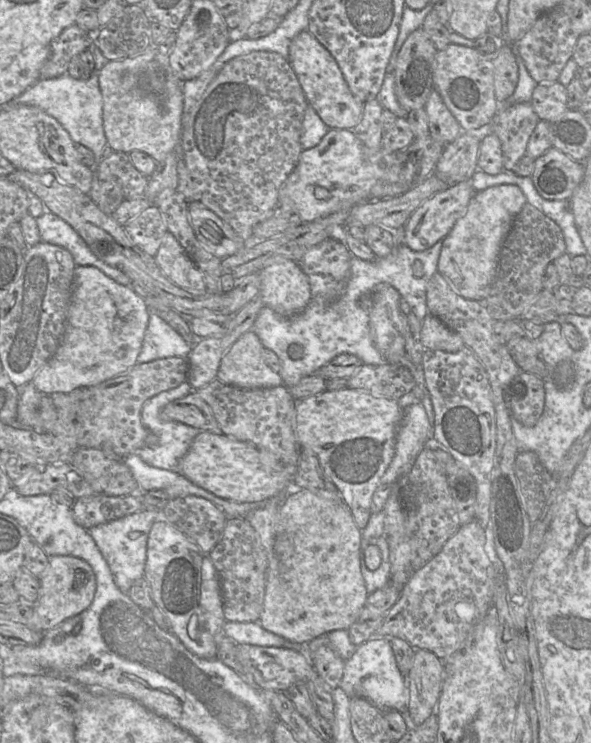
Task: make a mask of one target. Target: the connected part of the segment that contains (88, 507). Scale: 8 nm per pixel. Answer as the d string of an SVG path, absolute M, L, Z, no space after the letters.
M99 493L76 499L71 511L74 521L81 527L90 528L116 520L146 509L143 494L135 493L127 496L112 496Z

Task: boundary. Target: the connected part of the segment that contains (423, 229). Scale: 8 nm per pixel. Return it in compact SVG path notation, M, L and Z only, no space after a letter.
M471 180L450 185L436 192L410 215L403 229L394 231L396 239L413 251L424 251L431 248L439 240L444 239L456 221L464 215L475 193Z

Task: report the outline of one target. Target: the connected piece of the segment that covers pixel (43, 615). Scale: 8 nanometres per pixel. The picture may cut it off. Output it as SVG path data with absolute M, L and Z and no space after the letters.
M67 555L49 556L48 566L38 579L39 594L32 605L41 631L53 629L63 621L82 613L94 599L96 576L92 567L83 559Z

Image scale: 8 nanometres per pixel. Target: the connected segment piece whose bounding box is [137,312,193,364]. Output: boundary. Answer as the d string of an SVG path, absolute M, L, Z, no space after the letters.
M150 312L148 327L145 332L141 352L137 358L137 364L167 357L187 358L192 347L193 345L187 343L184 338L161 317L153 312Z

